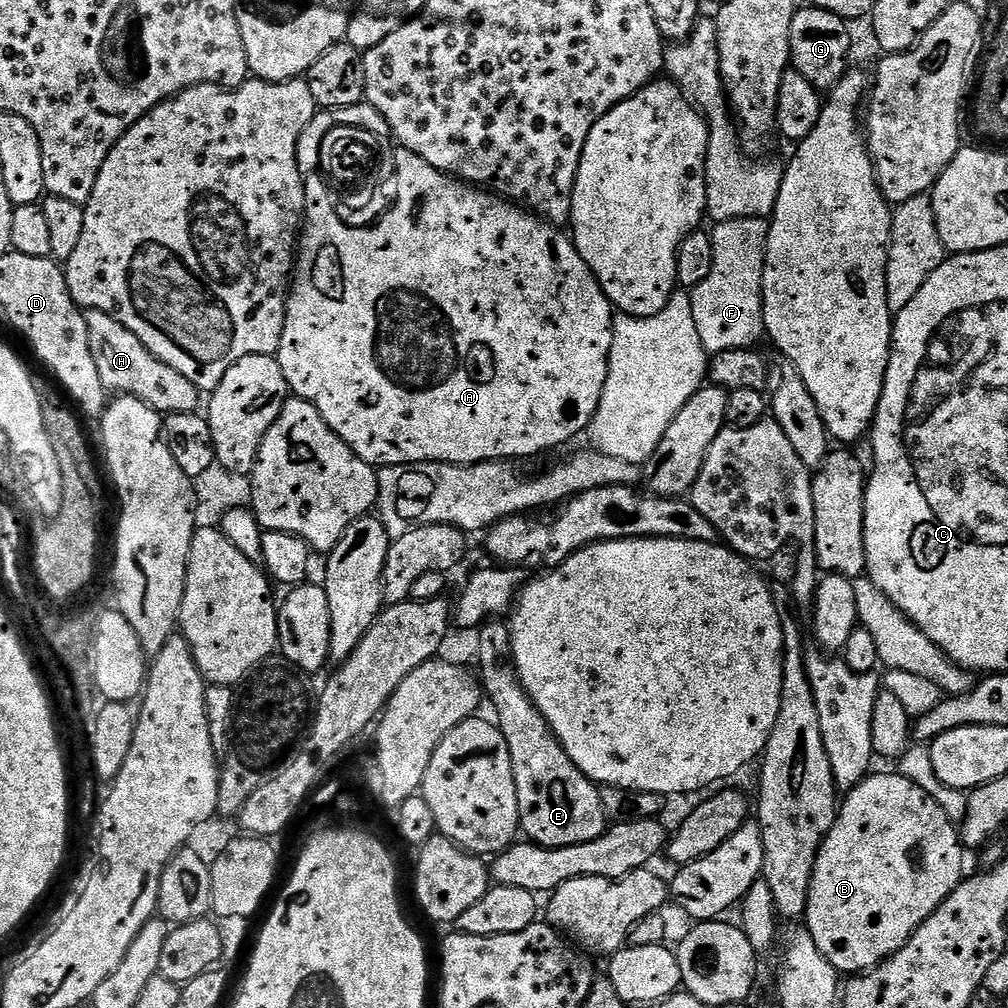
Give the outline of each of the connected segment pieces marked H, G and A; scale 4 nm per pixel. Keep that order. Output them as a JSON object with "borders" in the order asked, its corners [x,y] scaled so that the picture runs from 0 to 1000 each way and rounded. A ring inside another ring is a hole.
{"borders":[[[[101,308],[88,309],[83,318],[87,324],[89,351],[93,355],[93,363],[97,363],[97,375],[101,375],[104,390],[132,393],[160,411],[193,409],[199,404],[200,390],[192,383],[192,379],[177,371],[173,363],[165,363],[165,359],[149,351],[137,334],[121,323],[121,319],[109,315],[109,312]]],[[[805,6],[791,7],[784,22],[784,63],[800,81],[814,89],[823,89],[842,70],[841,55],[845,52],[842,21],[823,10]]],[[[394,150],[391,155],[395,164],[395,175],[397,171],[397,184],[393,187],[393,203],[382,212],[377,218],[374,226],[348,226],[339,215],[333,211],[333,206],[329,203],[330,191],[323,182],[322,176],[317,173],[306,173],[302,175],[302,221],[296,239],[296,253],[292,263],[292,273],[286,291],[286,303],[282,313],[282,326],[280,327],[280,339],[278,346],[274,349],[274,358],[280,363],[280,371],[284,371],[284,379],[291,394],[308,399],[319,411],[319,415],[365,460],[370,462],[388,462],[391,460],[483,460],[485,458],[512,458],[519,452],[536,452],[539,448],[544,448],[547,444],[556,444],[559,440],[563,440],[571,432],[578,430],[586,421],[589,411],[593,407],[593,399],[597,395],[597,387],[601,379],[603,370],[603,356],[605,355],[605,343],[607,342],[607,315],[609,307],[597,284],[589,276],[585,264],[573,252],[571,243],[567,240],[566,233],[560,234],[555,225],[549,224],[543,217],[537,216],[511,201],[505,200],[495,193],[484,188],[477,188],[463,181],[457,181],[444,174],[443,171],[436,171],[427,161],[415,157],[415,153]]]]}

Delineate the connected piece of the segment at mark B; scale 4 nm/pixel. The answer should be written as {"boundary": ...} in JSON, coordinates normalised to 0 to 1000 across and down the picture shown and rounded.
{"boundary":[[[885,765],[886,767],[871,766],[863,768],[846,786],[842,786],[836,791],[829,807],[829,813],[825,816],[824,823],[819,827],[819,831],[812,843],[812,851],[808,855],[808,867],[802,884],[800,920],[808,931],[808,938],[812,938],[812,942],[815,942],[817,949],[834,966],[862,964],[863,961],[870,960],[876,952],[880,952],[888,944],[895,942],[895,938],[899,938],[899,935],[905,930],[907,923],[911,923],[911,919],[915,915],[919,915],[919,911],[923,911],[923,907],[927,907],[927,903],[931,903],[931,899],[935,899],[935,895],[938,895],[940,888],[951,879],[953,873],[958,869],[958,864],[956,865],[958,842],[953,834],[949,818],[942,812],[938,812],[938,808],[935,808],[931,796],[927,796],[927,792],[923,792],[923,788],[919,788],[919,784],[907,780],[907,776],[903,776],[903,772],[894,770],[888,765]]]}

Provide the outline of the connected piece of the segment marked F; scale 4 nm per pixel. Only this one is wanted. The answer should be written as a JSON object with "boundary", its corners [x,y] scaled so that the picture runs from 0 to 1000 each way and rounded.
{"boundary":[[[732,216],[710,222],[705,227],[708,244],[708,264],[700,280],[686,287],[685,293],[688,304],[688,319],[692,322],[692,335],[704,351],[723,349],[724,347],[743,347],[751,344],[750,340],[759,336],[758,328],[758,249],[762,243],[763,219],[758,216]]]}

